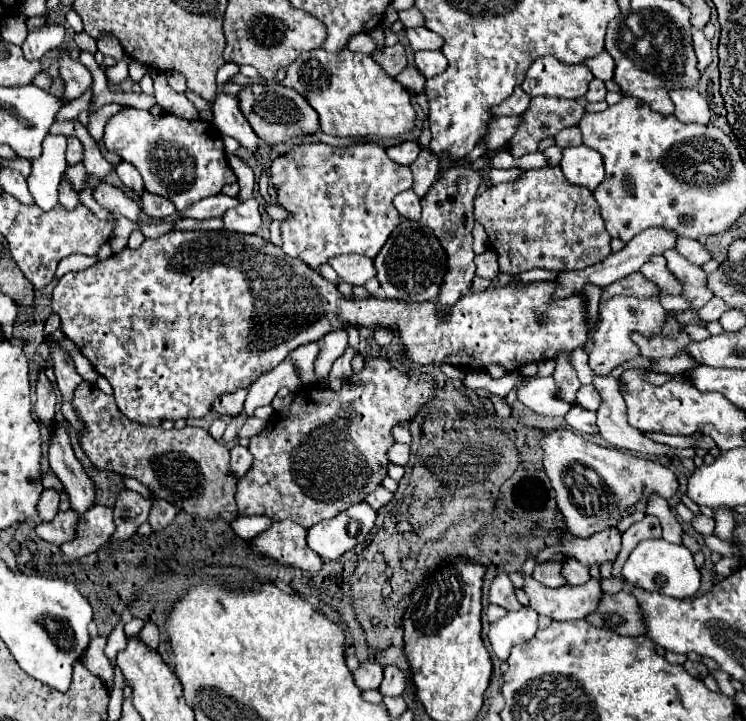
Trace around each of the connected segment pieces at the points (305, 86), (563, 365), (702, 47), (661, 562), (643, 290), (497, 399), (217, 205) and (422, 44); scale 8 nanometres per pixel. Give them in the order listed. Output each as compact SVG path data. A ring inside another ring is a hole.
M313 48L287 68L285 86L295 88L317 110L321 130L331 136L397 136L413 128L415 110L409 92L373 60L371 54L351 52L325 52Z
M567 352L559 354L555 358L555 362L557 362L557 368L555 368L553 378L555 378L555 384L557 384L557 394L561 396L561 400L573 404L575 402L575 392L581 386L579 378L577 378L577 372L573 370L573 366L567 360Z
M693 28L693 44L695 44L695 54L697 54L697 68L699 72L705 72L705 68L711 64L713 60L713 52L711 52L711 42L703 36L701 30Z
M665 538L641 540L629 554L621 574L633 586L641 586L649 592L659 592L673 598L691 598L701 586L701 572L693 560L693 554L683 544L673 544Z
M633 272L603 290L603 300L609 300L613 296L661 296L661 290L651 280L645 280L641 272Z
M493 395L490 399L495 406L495 410L497 410L497 418L499 418L501 422L507 420L511 414L511 407L504 402L504 397Z
M217 194L211 198L205 198L197 204L193 204L189 210L181 212L181 216L185 218L197 218L197 220L205 220L205 218L221 218L225 210L237 206L241 200L237 196L227 196L227 194Z
M417 26L417 28L407 28L405 30L405 36L409 40L409 46L417 52L417 50L441 50L443 46L443 40L427 30L425 26Z

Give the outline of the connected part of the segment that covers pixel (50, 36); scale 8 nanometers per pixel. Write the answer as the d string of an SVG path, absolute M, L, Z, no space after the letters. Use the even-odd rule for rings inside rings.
M43 24L41 28L29 30L25 42L23 42L23 54L27 60L37 60L41 58L47 50L59 48L65 38L65 28L63 24Z

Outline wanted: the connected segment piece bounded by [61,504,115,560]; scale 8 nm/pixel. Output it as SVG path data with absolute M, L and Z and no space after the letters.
M93 504L85 516L79 518L75 524L75 536L67 544L61 546L63 554L67 558L81 558L85 554L97 552L103 544L109 542L109 538L115 532L115 522L113 522L113 510L107 506Z

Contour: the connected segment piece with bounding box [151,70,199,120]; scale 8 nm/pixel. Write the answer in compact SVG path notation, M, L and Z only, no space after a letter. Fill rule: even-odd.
M151 72L153 82L155 82L155 98L157 104L163 106L165 112L177 116L177 118L185 118L185 120L195 120L199 118L199 112L185 94L175 92L169 84L163 72Z

